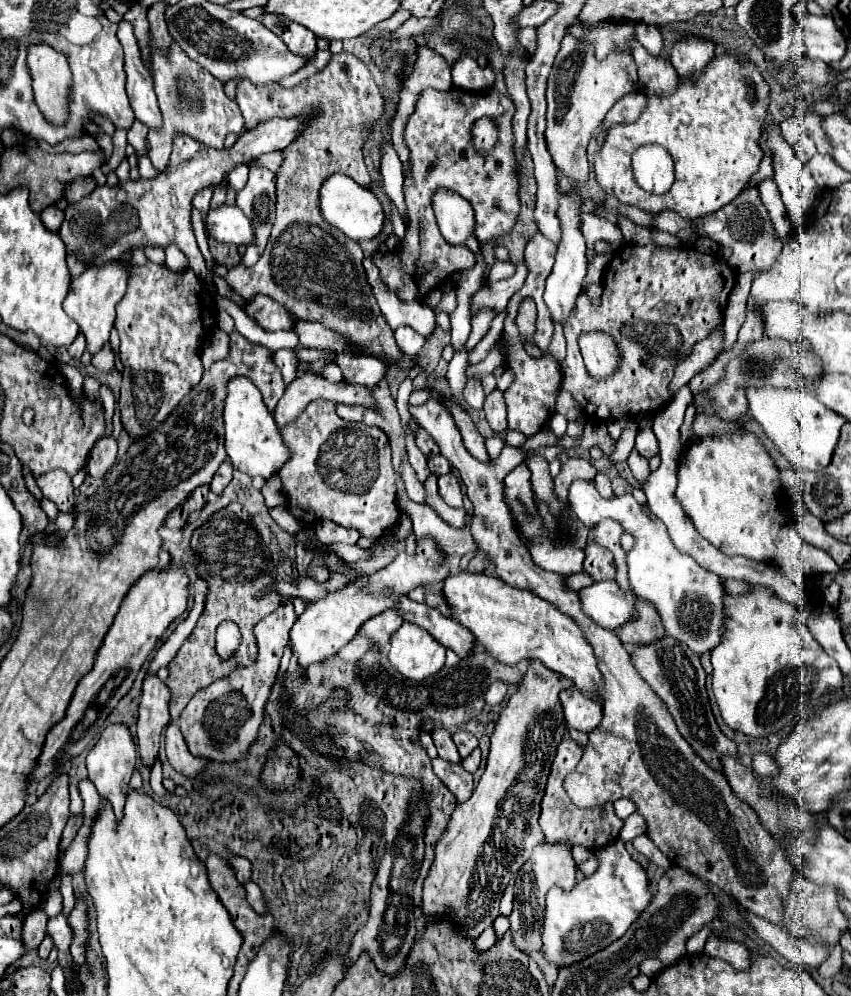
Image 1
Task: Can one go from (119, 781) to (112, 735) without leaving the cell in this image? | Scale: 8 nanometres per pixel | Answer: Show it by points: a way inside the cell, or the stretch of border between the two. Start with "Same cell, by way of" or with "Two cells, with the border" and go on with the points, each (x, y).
Same cell, by way of (113, 775)

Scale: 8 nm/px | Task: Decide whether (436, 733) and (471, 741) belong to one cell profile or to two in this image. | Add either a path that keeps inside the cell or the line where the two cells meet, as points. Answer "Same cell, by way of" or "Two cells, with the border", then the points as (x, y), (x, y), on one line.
Two cells, with the border (452, 730), (453, 742), (455, 742), (455, 744), (457, 745), (459, 754), (461, 755), (462, 759)

